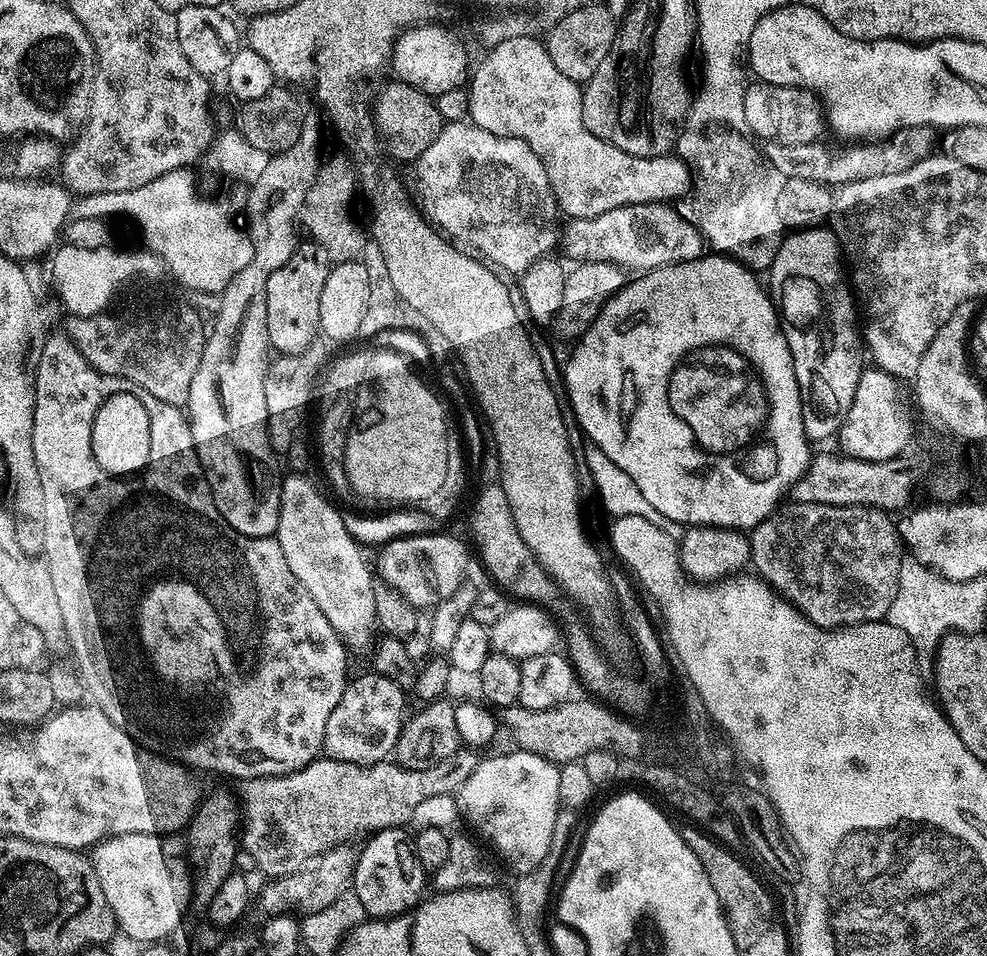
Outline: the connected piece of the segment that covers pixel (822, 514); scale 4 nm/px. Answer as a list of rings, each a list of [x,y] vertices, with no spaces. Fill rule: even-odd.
[[[781,503],[772,515],[751,529],[751,567],[760,568],[756,569],[759,575],[785,597],[793,598],[804,588],[806,595],[816,599],[816,604],[803,605],[802,611],[809,620],[824,628],[884,620],[898,588],[900,563],[906,559],[897,521],[883,508],[787,503]]]

